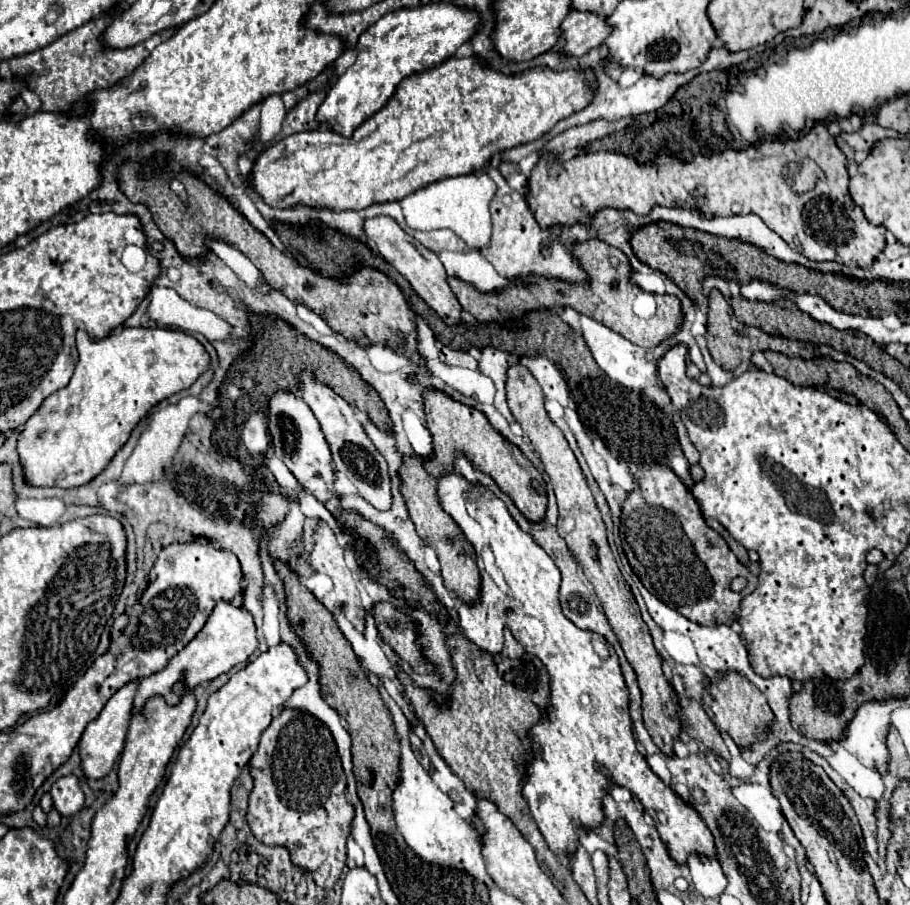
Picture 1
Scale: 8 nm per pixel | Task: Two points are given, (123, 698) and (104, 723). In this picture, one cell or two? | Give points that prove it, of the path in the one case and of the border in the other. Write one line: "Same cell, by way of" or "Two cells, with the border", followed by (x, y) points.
Same cell, by way of (113, 709)

